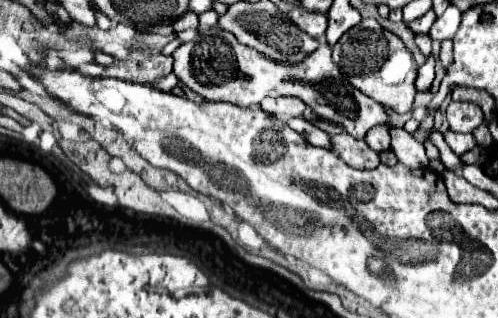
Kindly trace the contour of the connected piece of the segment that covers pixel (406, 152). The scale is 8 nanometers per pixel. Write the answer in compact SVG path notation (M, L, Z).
M214 26L200 32L192 42L180 44L174 52L174 74L182 80L190 90L200 94L210 102L228 102L240 108L248 108L252 104L260 104L266 96L294 96L300 98L306 106L310 106L322 120L340 124L354 138L364 138L366 132L374 126L388 126L392 136L392 152L396 158L408 168L426 168L430 160L426 158L424 146L416 142L404 128L396 128L386 114L386 108L352 88L348 80L342 76L340 68L332 60L332 48L322 40L318 50L314 50L300 64L274 62L254 48L244 46L230 32Z

